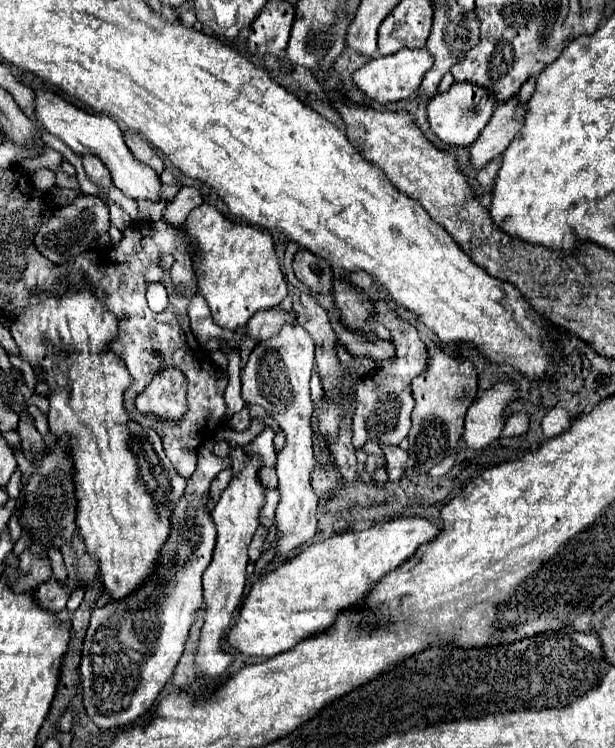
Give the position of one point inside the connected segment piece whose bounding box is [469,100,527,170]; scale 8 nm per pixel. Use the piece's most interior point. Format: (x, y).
(507, 119)

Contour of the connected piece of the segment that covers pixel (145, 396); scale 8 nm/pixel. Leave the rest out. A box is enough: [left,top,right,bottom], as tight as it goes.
[135,368,187,422]

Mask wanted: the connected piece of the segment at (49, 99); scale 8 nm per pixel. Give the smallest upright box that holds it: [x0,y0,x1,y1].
[35,90,161,202]

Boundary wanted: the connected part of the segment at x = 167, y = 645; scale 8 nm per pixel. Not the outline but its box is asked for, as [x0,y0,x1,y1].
[81,496,215,730]

